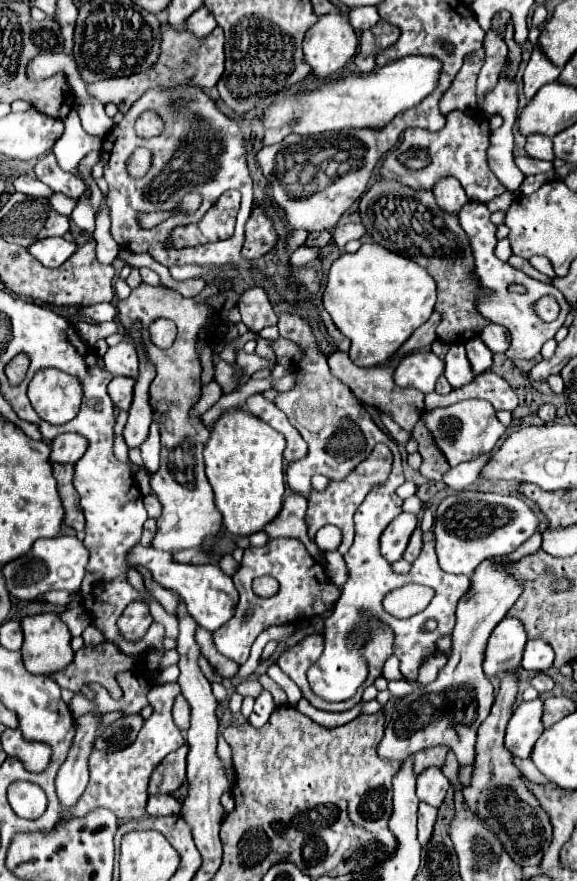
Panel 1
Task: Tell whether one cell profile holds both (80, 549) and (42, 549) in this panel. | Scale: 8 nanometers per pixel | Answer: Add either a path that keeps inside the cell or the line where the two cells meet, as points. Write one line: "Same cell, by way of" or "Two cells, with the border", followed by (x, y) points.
Same cell, by way of (73, 556), (48, 556)

